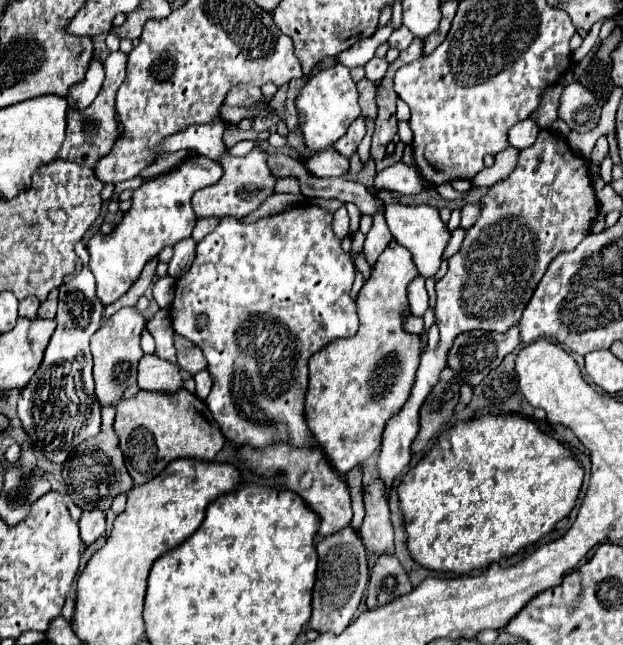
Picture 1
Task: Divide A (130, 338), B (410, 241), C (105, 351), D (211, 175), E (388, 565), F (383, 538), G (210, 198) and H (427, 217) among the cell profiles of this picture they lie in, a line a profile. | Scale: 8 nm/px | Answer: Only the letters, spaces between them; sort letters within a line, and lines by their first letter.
A C
B H
D
E
F
G

